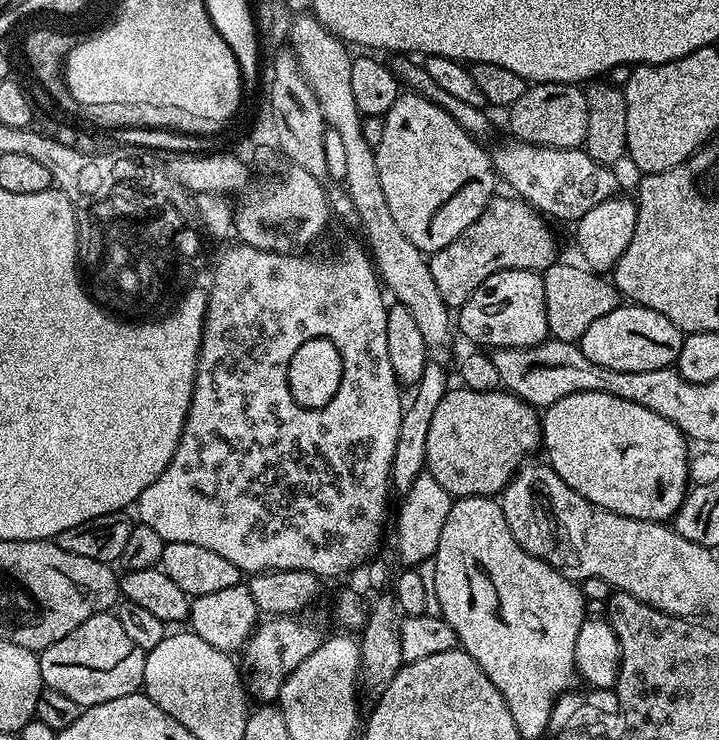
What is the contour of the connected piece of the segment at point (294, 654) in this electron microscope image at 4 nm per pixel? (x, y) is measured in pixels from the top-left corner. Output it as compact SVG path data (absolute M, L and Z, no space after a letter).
M290 615L261 619L244 645L242 657L246 680L251 695L255 699L257 696L257 701L275 701L282 690L282 682L286 682L286 678L290 678L290 674L294 674L294 670L298 670L298 666L302 666L302 662L306 662L306 658L310 658L310 654L314 654L314 650L318 650L318 646L326 639L326 632L300 619L304 618Z

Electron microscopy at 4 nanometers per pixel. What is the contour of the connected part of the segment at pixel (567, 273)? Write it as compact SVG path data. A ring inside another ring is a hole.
M557 262L542 273L549 337L567 344L576 344L594 321L602 318L602 314L610 314L610 310L619 308L622 303L619 290L607 275L576 264Z

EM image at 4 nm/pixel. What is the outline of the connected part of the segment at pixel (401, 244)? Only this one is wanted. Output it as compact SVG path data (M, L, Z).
M311 14L297 15L288 32L290 49L296 56L300 72L314 92L318 100L327 127L342 141L346 157L346 174L342 178L342 187L348 192L354 207L361 219L363 234L368 235L367 251L372 257L383 287L392 292L395 303L406 306L410 310L414 322L418 322L418 330L422 330L422 338L429 349L444 348L454 336L454 320L450 317L450 309L442 302L442 294L438 294L438 286L434 286L434 274L430 274L429 257L402 230L398 230L398 222L390 215L390 206L386 206L386 194L382 194L382 178L378 178L378 162L376 149L366 142L362 134L362 117L358 106L354 106L354 93L350 82L350 66L354 59L349 45L339 40L333 32L325 28L322 21Z

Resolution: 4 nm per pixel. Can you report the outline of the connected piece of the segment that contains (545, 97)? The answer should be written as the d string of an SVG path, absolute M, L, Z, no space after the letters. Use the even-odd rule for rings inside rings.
M532 84L514 102L511 108L507 109L508 128L515 139L524 144L539 144L541 148L580 148L586 138L586 98L584 92L575 84Z

